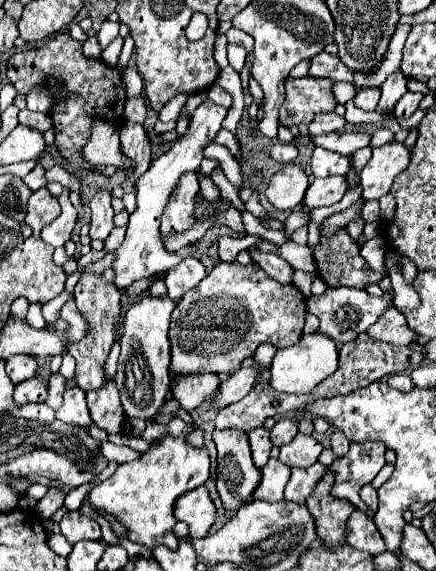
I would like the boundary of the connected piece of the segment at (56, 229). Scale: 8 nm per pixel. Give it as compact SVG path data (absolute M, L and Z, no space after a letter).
M64 187L58 197L61 214L50 225L46 225L41 232L42 240L54 248L62 247L70 239L70 233L78 219L78 212L70 201L69 193L69 188Z

